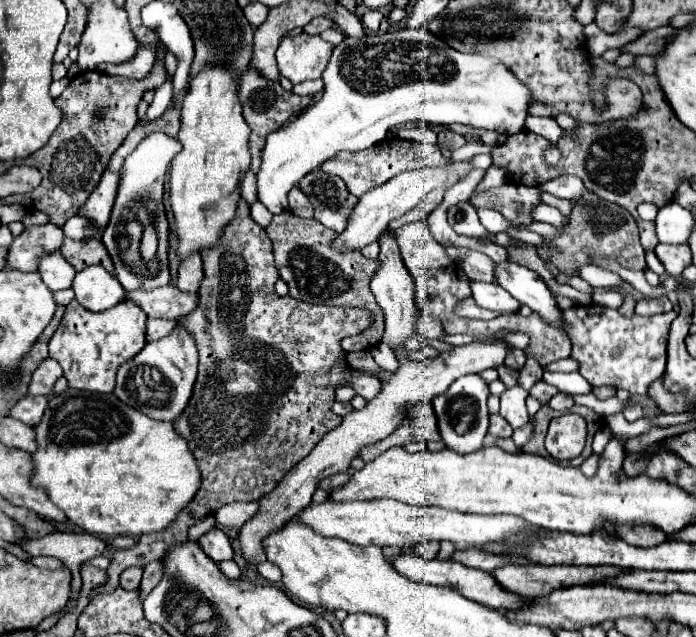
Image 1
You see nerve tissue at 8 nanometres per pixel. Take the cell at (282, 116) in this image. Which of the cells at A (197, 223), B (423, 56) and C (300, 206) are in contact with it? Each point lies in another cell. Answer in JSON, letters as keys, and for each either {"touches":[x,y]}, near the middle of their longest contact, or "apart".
{"A":{"touches":[245,121]},"B":{"touches":[277,129]},"C":"apart"}

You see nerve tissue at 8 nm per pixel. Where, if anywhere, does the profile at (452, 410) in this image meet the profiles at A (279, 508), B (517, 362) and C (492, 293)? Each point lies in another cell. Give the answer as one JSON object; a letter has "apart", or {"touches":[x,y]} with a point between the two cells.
{"A":{"touches":[453,381]},"B":"apart","C":"apart"}

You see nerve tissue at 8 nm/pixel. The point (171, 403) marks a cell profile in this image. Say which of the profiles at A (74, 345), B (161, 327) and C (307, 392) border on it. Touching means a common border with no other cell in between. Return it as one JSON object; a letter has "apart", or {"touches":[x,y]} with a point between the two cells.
{"A":{"touches":[123,363]},"B":{"touches":[162,337]},"C":{"touches":[197,370]}}

